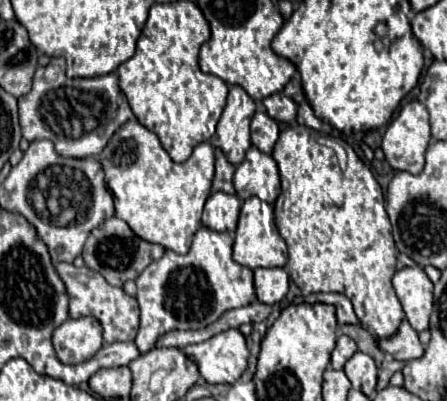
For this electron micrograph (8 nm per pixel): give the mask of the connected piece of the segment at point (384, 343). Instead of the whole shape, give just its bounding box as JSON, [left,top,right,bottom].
[375,320,425,362]

